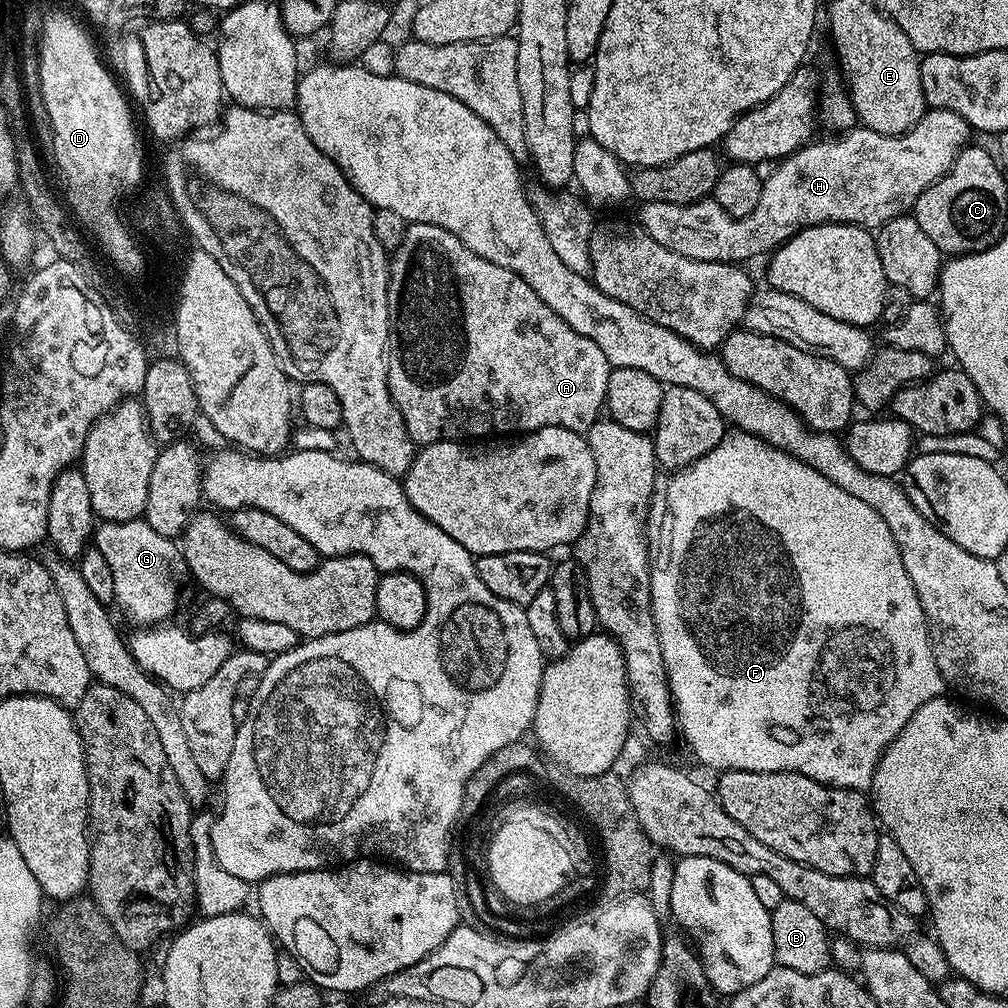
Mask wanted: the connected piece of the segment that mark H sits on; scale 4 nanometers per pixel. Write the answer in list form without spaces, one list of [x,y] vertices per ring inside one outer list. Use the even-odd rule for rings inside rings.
[[[928,108],[922,119],[901,136],[883,136],[869,128],[853,126],[843,134],[828,138],[832,140],[809,142],[779,161],[773,167],[776,169],[763,177],[762,198],[758,198],[758,206],[742,218],[726,214],[716,200],[709,198],[693,204],[641,203],[638,223],[650,238],[654,238],[654,242],[666,246],[666,250],[674,250],[674,254],[682,254],[682,258],[719,264],[744,262],[740,260],[752,260],[755,256],[767,257],[795,232],[815,224],[858,224],[861,228],[876,230],[881,224],[905,215],[915,205],[922,190],[948,173],[960,151],[969,147],[968,135],[970,129],[966,118],[945,108]]]

